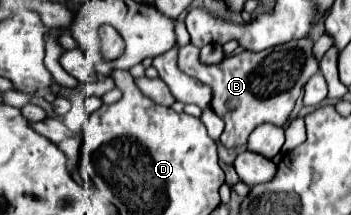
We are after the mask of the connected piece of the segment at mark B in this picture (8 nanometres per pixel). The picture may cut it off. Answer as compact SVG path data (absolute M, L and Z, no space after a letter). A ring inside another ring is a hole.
M309 36L277 46L277 54L271 54L271 60L223 60L219 64L205 66L199 62L199 48L181 46L177 62L181 72L213 88L211 108L225 122L221 144L227 148L245 146L249 134L259 124L271 122L275 126L283 126L297 98L301 96L303 86L319 70L319 62L313 56L313 42ZM301 68L303 68L303 80L301 80Z

